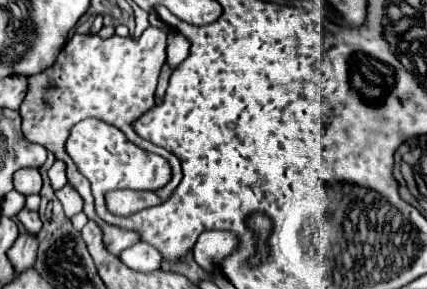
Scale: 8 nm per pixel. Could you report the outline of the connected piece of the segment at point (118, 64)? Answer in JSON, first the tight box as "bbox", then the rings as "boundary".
{"bbox":[19,26,182,256],"boundary":[[[151,26],[139,36],[139,40],[133,40],[129,36],[127,38],[111,36],[107,40],[103,40],[99,36],[75,34],[65,44],[65,48],[61,50],[57,62],[51,68],[43,70],[43,72],[39,72],[35,76],[29,76],[29,92],[27,92],[27,98],[23,100],[23,104],[19,108],[21,118],[23,118],[23,126],[21,126],[23,128],[23,136],[29,142],[41,144],[49,152],[53,152],[55,160],[65,162],[65,166],[67,166],[67,182],[71,182],[71,186],[75,186],[75,190],[81,194],[81,198],[85,202],[83,212],[87,214],[87,218],[99,222],[99,226],[103,230],[103,240],[107,244],[107,250],[113,252],[115,256],[119,256],[121,250],[137,244],[139,242],[139,234],[135,234],[131,230],[123,230],[123,228],[111,226],[111,224],[103,222],[95,214],[89,180],[85,180],[85,176],[79,174],[75,164],[69,160],[69,156],[65,152],[65,140],[69,136],[69,130],[77,122],[81,122],[83,118],[97,118],[97,120],[105,121],[115,126],[115,128],[119,128],[128,140],[141,149],[165,158],[172,169],[172,177],[170,182],[165,184],[163,188],[153,190],[153,192],[133,192],[133,190],[109,192],[107,194],[107,208],[113,214],[129,216],[129,214],[133,214],[137,210],[143,210],[147,206],[155,206],[155,204],[165,202],[182,179],[181,162],[179,158],[173,156],[167,150],[141,139],[131,128],[131,122],[135,118],[139,118],[143,112],[147,112],[155,104],[157,78],[159,78],[161,66],[167,60],[165,48],[167,48],[167,32],[155,30]]]}

